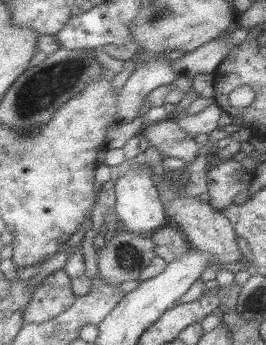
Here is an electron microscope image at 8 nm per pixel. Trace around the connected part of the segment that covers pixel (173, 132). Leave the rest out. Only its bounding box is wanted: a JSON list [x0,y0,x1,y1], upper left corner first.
[139,119,200,163]

